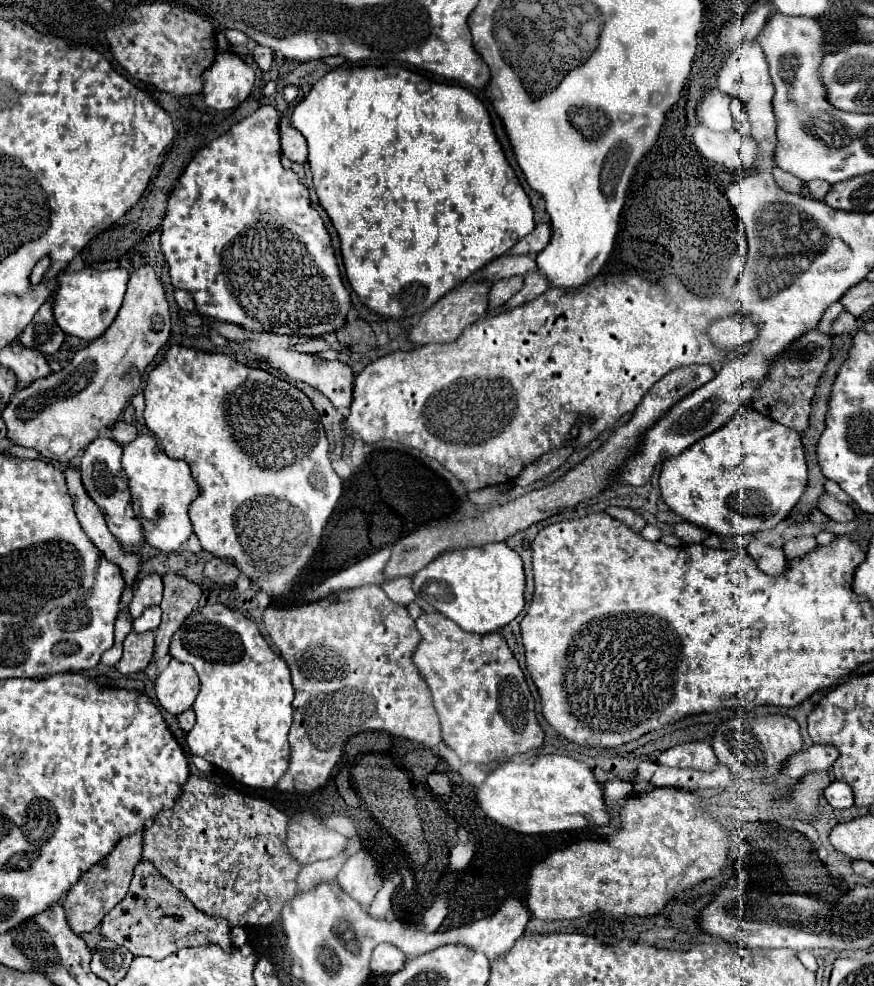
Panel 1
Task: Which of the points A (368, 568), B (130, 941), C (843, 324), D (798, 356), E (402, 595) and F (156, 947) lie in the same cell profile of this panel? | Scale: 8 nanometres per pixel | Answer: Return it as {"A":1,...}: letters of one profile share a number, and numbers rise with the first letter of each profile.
{"A":1,"B":2,"C":3,"D":4,"E":5,"F":2}

